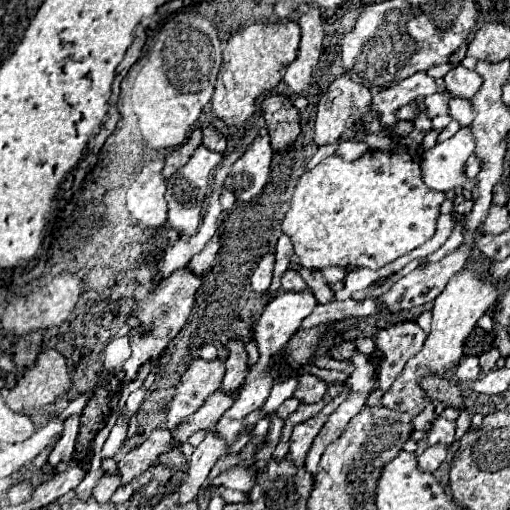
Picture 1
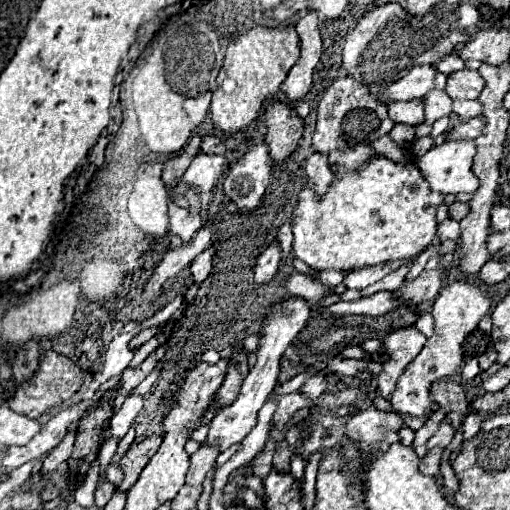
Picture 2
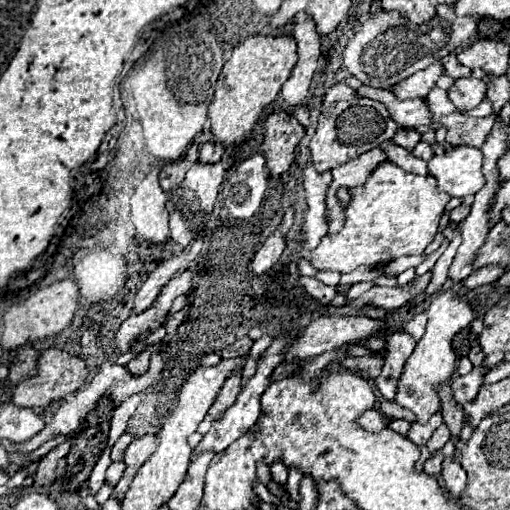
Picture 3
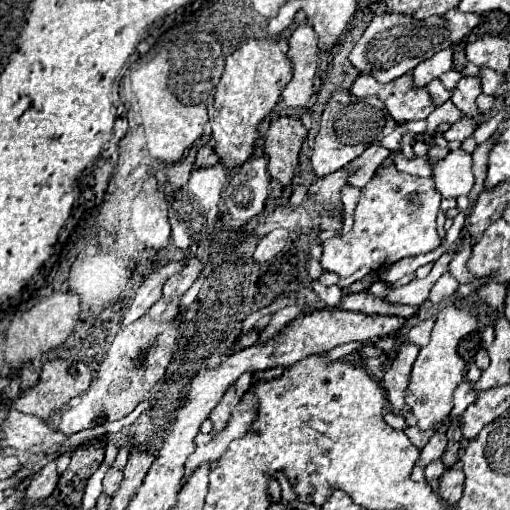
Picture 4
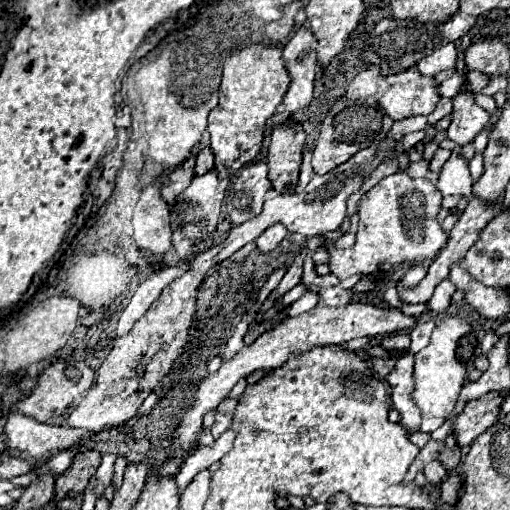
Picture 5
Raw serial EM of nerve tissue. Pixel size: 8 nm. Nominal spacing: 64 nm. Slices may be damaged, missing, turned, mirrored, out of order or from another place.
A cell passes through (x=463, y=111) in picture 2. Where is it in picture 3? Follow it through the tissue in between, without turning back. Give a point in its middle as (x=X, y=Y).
(x=484, y=109)

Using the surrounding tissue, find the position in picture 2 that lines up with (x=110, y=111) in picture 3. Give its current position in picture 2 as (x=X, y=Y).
(x=109, y=112)

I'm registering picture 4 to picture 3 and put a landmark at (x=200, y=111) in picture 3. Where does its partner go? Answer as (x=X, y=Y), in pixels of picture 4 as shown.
(x=201, y=108)

